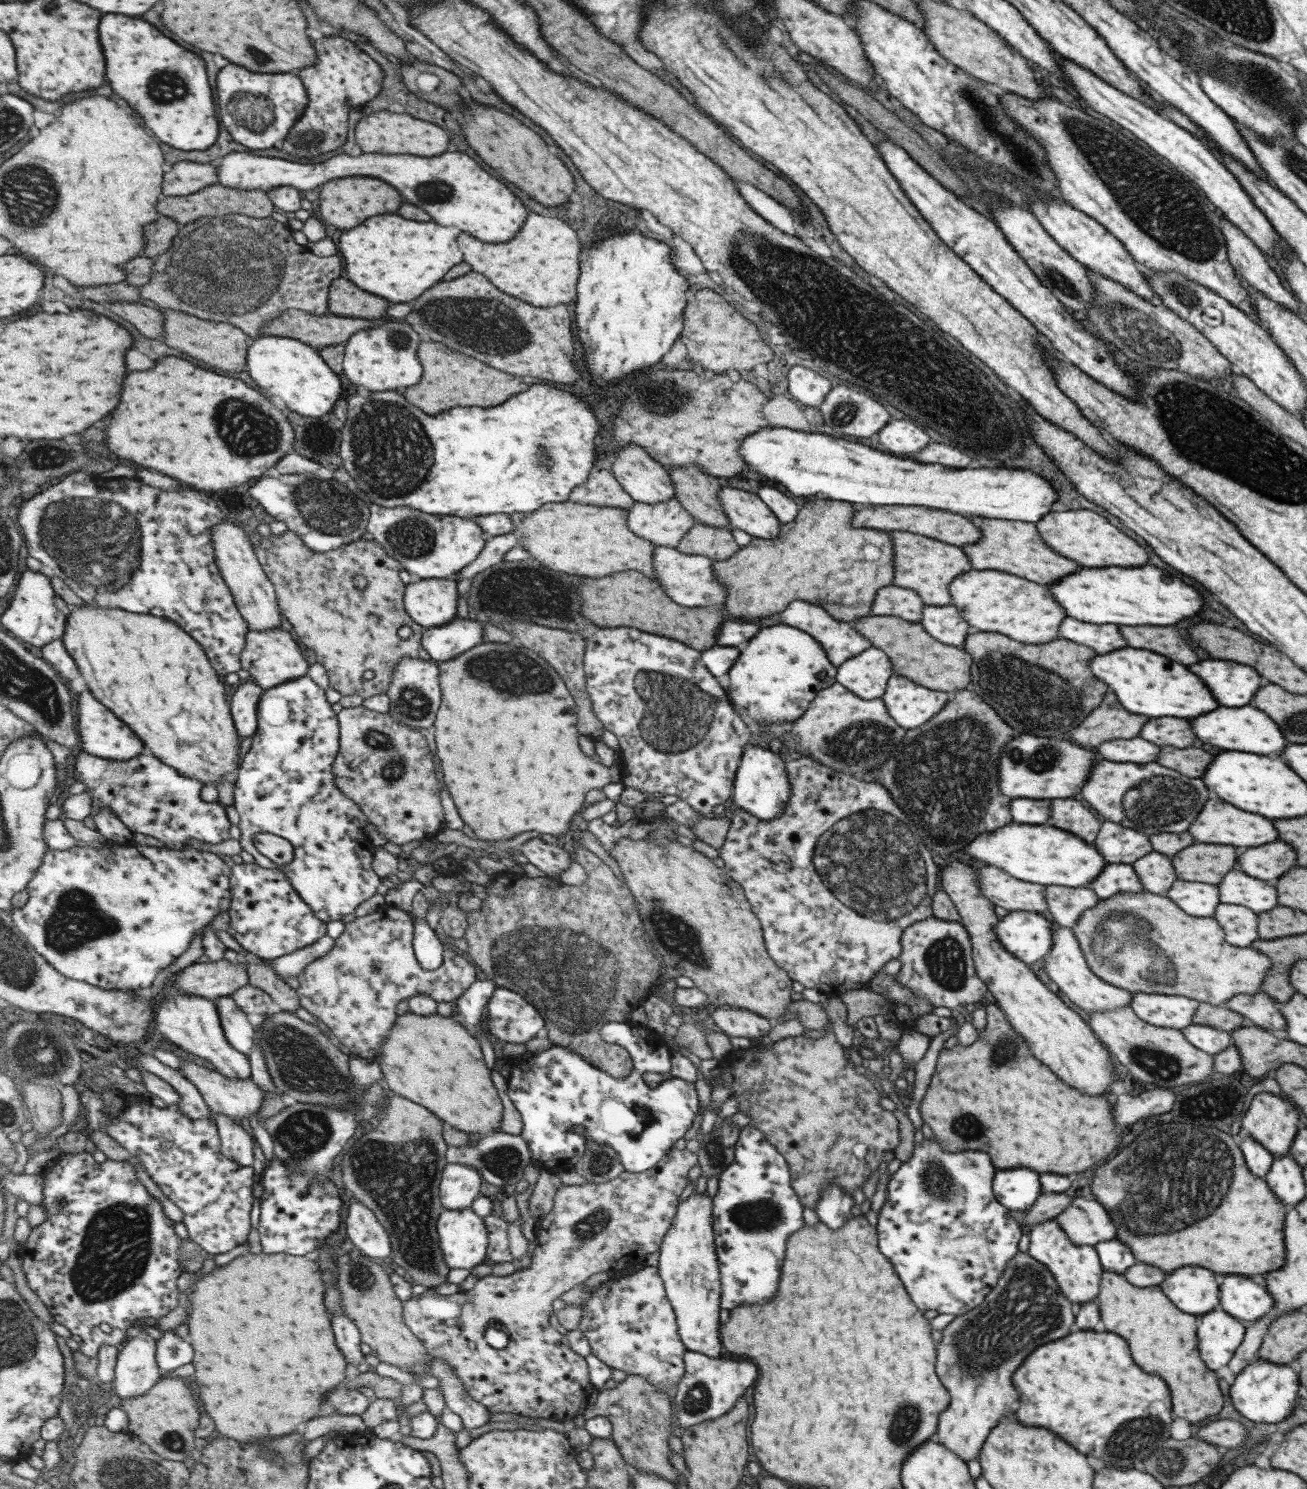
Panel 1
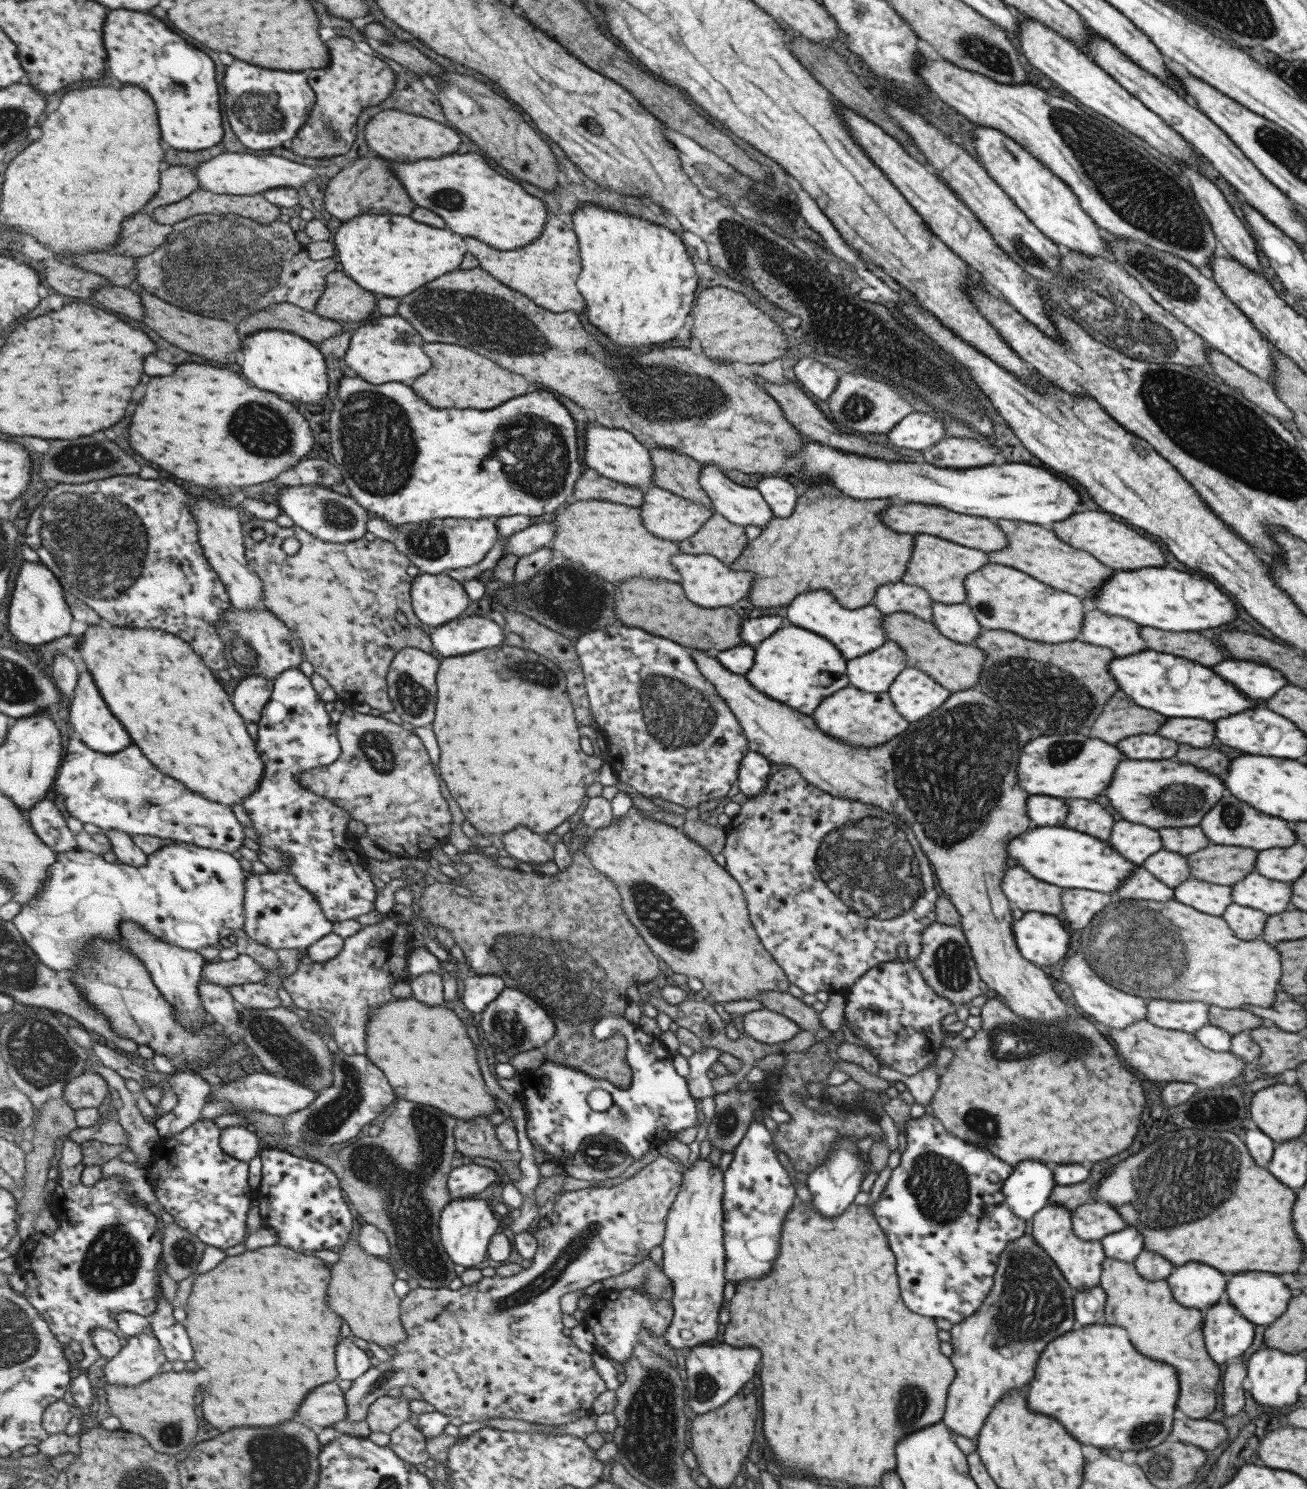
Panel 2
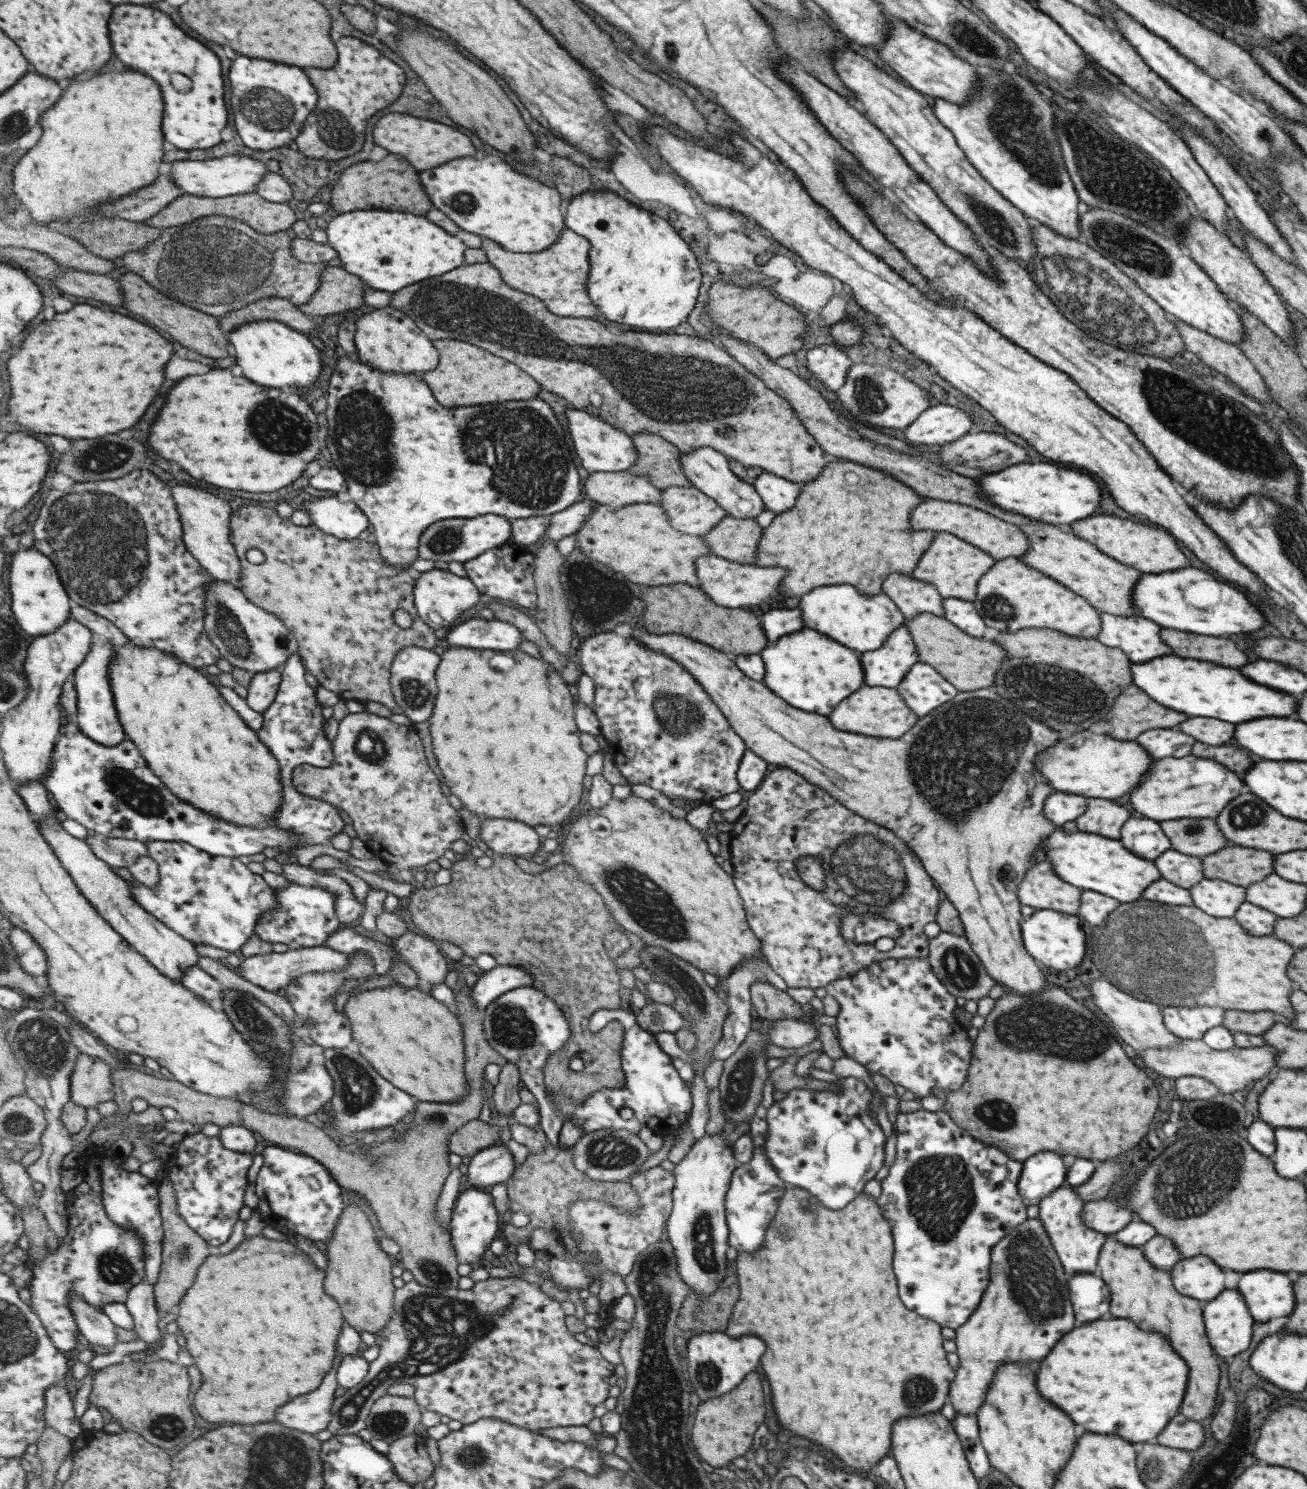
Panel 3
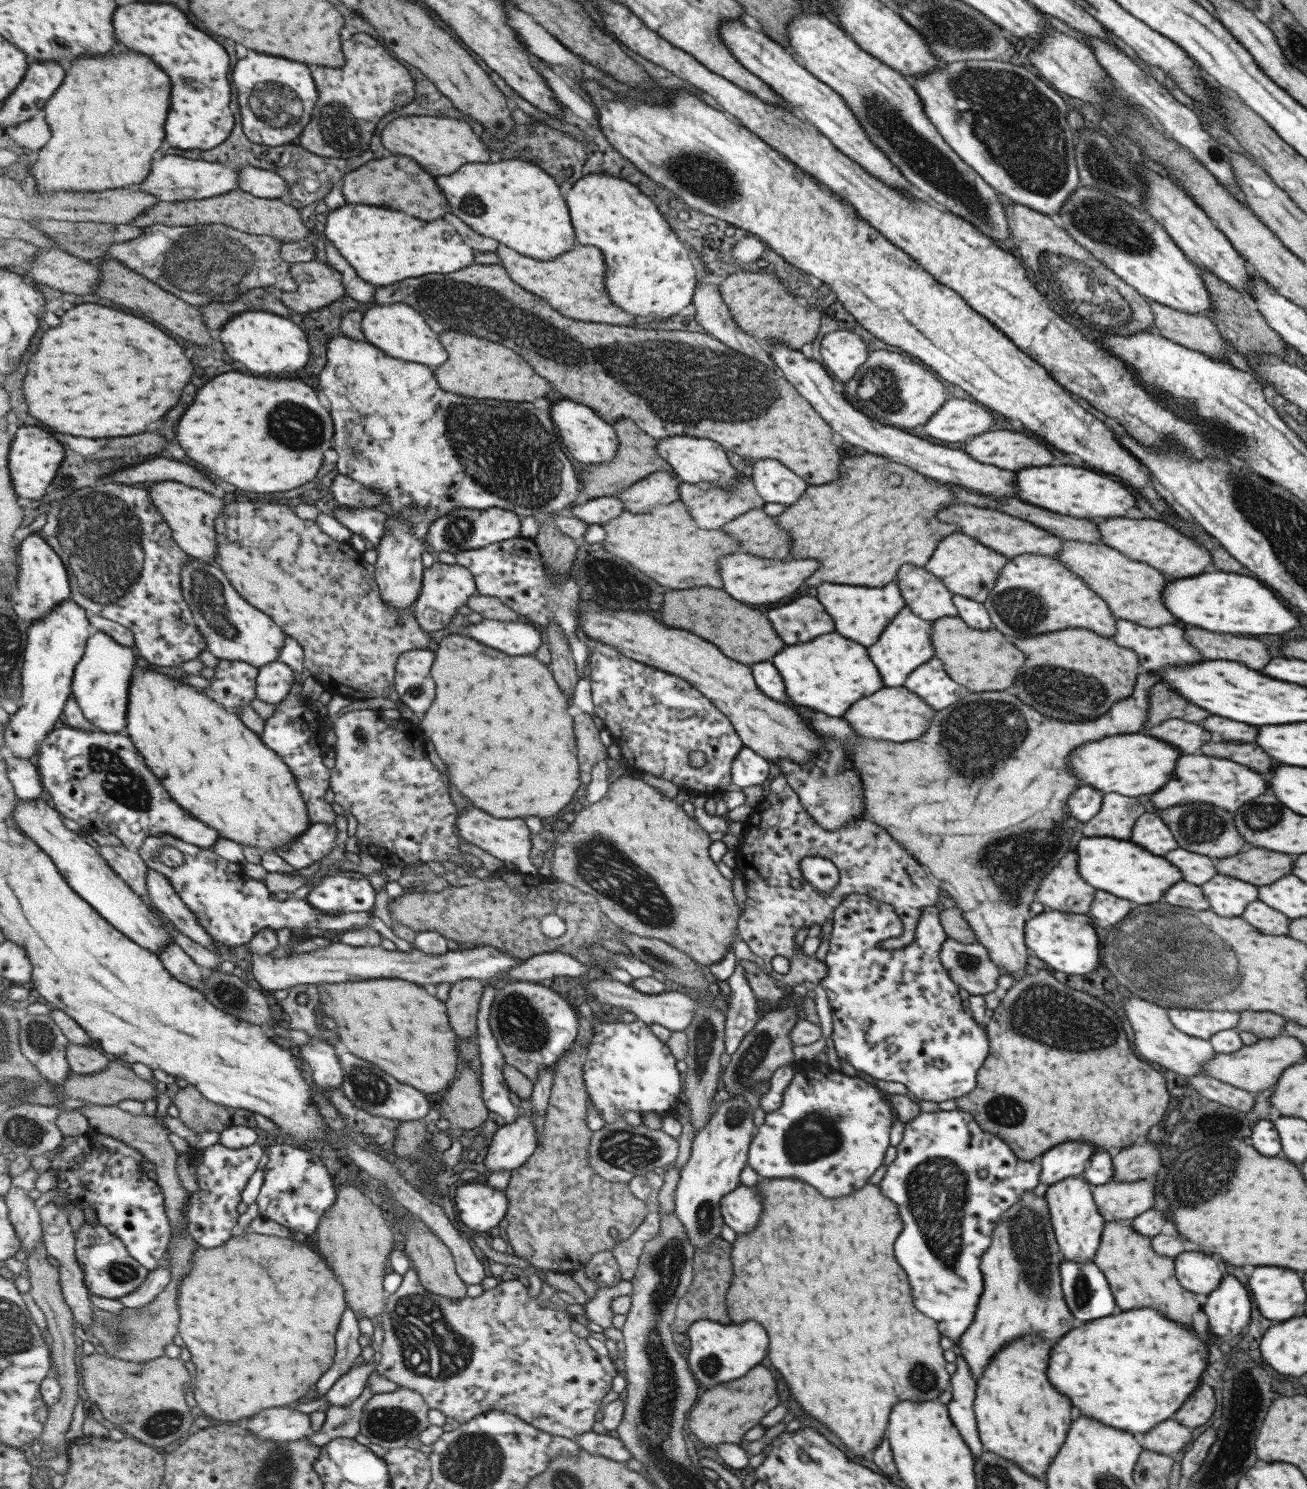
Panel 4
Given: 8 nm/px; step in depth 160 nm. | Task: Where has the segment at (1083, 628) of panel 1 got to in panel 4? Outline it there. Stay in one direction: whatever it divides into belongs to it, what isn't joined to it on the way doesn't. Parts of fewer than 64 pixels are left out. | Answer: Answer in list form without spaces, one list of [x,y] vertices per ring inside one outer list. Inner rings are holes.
[[[1117,620],[1117,632],[1113,636],[1117,646],[1129,648],[1139,656],[1139,664],[1145,668],[1143,671],[1153,671],[1165,666],[1187,666],[1201,662],[1201,654],[1187,642],[1184,637],[1184,626],[1161,626],[1161,628],[1147,628],[1137,626],[1134,622]]]

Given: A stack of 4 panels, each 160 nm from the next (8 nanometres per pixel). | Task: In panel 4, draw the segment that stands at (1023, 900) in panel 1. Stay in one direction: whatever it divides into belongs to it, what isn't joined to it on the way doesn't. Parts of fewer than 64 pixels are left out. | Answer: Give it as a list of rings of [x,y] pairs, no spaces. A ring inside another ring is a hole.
[[[1071,850],[1062,855],[1059,864],[1046,874],[1034,894],[1046,910],[1087,914],[1096,891],[1077,872],[1078,854]]]

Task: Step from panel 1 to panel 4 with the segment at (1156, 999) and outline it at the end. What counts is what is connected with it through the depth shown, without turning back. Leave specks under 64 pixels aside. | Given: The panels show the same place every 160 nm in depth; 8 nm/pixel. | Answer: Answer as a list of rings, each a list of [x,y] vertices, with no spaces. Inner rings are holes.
[[[1167,1009],[1171,1024],[1186,1035],[1208,1040],[1220,1030],[1235,1028],[1239,1020],[1238,1012],[1225,1010],[1213,1012],[1206,1009]]]

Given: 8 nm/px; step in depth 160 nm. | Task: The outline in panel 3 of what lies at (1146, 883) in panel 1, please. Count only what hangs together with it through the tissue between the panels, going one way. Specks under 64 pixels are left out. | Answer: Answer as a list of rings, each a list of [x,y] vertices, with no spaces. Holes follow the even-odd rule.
[[[1169,848],[1157,856],[1157,860],[1152,860],[1152,863],[1159,871],[1161,879],[1189,889],[1204,877],[1201,861]]]

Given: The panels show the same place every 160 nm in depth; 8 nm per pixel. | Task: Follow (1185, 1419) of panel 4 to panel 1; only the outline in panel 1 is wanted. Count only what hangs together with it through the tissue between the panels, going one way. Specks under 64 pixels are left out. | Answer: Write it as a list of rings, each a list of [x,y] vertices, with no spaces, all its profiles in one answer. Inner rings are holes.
[[[1102,1273],[1096,1297],[1098,1310],[1107,1332],[1125,1338],[1133,1362],[1143,1372],[1161,1376],[1171,1392],[1173,1414],[1186,1418],[1196,1426],[1205,1416],[1221,1410],[1223,1397],[1217,1387],[1218,1378],[1205,1366],[1198,1353],[1197,1316],[1185,1314],[1161,1292],[1159,1285],[1137,1288],[1119,1273]]]

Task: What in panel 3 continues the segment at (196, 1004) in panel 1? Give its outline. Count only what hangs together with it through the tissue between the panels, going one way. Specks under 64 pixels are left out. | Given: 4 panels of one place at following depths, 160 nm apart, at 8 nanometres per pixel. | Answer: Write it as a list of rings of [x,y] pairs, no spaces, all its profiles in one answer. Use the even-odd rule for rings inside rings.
[[[53,818],[45,820],[39,826],[45,840],[48,840],[48,843],[53,847],[57,858],[68,869],[85,898],[96,907],[100,915],[108,920],[117,932],[121,933],[121,936],[125,937],[125,940],[129,941],[133,948],[137,949],[137,952],[146,956],[159,972],[182,983],[183,975],[189,972],[189,968],[199,966],[200,956],[195,950],[195,943],[153,916],[146,905],[136,897],[129,882],[115,874],[105,860],[97,858],[96,852],[93,852],[92,846],[86,839],[71,836],[63,828],[63,824]]]

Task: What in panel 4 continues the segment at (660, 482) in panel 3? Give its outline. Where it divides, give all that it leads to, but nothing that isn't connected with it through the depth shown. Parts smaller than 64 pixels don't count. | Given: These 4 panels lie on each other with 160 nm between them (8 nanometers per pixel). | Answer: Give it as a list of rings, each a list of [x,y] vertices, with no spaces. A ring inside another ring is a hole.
[[[629,417],[617,419],[614,424],[616,428],[620,447],[616,457],[612,461],[589,467],[582,466],[582,474],[577,474],[580,481],[580,491],[586,494],[586,500],[603,497],[617,497],[618,493],[635,483],[644,480],[655,472],[667,471],[671,476],[677,475],[676,470],[658,453],[658,439],[646,433],[639,425]]]

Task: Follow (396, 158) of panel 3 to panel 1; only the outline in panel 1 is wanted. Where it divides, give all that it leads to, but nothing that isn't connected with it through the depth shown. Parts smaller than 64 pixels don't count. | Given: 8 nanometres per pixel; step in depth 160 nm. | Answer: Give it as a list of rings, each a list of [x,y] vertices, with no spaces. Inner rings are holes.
[[[353,176],[353,178],[341,178],[341,180],[331,180],[329,184],[323,186],[321,192],[320,216],[329,226],[339,226],[339,228],[355,228],[361,222],[365,222],[371,216],[377,214],[395,214],[403,204],[403,196],[387,182],[381,182],[379,178],[367,178],[367,176]]]

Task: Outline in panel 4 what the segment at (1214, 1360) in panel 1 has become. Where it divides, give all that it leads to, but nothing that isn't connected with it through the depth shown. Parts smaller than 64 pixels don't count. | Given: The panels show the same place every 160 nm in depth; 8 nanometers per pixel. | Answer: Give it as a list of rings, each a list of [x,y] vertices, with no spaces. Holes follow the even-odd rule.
[[[1223,1276],[1219,1286],[1202,1299],[1200,1306],[1213,1334],[1233,1338],[1238,1338],[1249,1324],[1249,1308],[1249,1292],[1233,1276]]]

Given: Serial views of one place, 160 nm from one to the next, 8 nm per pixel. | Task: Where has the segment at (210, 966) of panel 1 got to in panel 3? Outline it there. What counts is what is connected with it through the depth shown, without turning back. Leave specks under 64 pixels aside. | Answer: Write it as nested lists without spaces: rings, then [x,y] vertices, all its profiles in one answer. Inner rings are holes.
[[[321,945],[311,948],[289,949],[284,953],[272,952],[272,954],[253,956],[240,964],[241,976],[265,990],[275,992],[286,988],[294,980],[301,978],[308,972],[329,972],[330,970],[339,972],[348,968],[349,963],[351,963],[349,959],[353,957],[353,953],[351,955],[341,953],[327,945]]]

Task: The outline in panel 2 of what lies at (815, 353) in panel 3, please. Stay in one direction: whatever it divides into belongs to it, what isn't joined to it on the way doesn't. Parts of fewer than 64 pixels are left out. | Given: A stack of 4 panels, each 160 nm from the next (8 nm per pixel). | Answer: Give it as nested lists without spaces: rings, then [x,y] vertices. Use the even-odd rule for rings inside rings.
[[[802,357],[793,367],[796,384],[810,396],[826,400],[835,390],[840,374],[828,368],[825,363]]]

